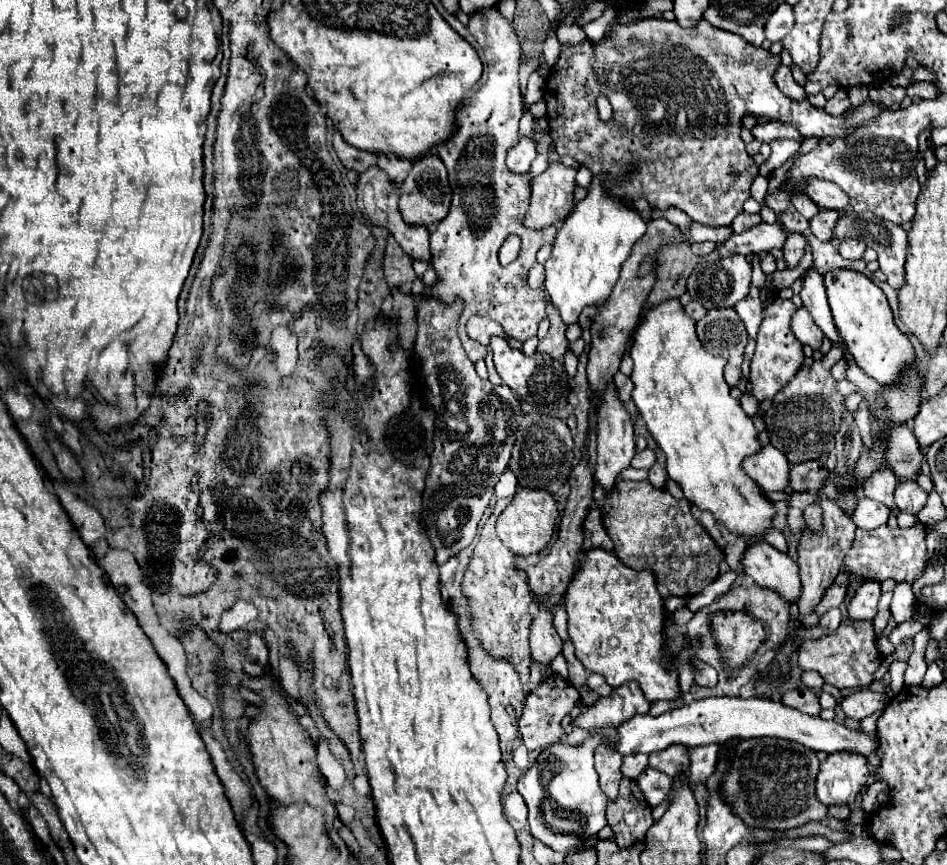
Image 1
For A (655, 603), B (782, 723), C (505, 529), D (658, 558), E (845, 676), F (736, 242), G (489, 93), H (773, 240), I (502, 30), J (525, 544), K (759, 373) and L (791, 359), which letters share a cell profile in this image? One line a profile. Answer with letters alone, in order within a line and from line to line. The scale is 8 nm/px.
A
B
C J
D
E
F H
G I
K L

